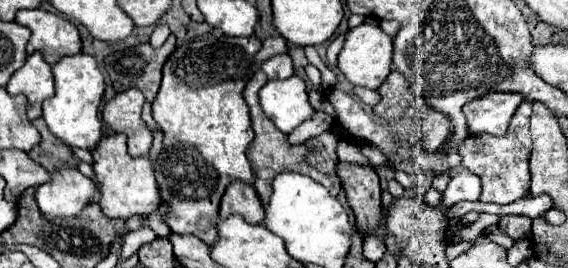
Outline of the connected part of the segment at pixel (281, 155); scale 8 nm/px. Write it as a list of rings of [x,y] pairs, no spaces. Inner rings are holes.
[[[257,70],[257,72],[253,74],[253,78],[247,82],[245,90],[243,90],[243,98],[245,98],[245,102],[247,102],[249,110],[251,110],[251,122],[253,122],[253,130],[255,130],[255,140],[251,142],[251,148],[249,148],[249,154],[247,154],[247,156],[249,156],[251,166],[253,166],[253,172],[255,172],[255,182],[253,182],[253,186],[255,186],[255,190],[259,192],[263,204],[267,206],[269,196],[271,196],[271,182],[273,182],[273,178],[275,178],[279,172],[299,172],[299,174],[311,176],[315,182],[323,184],[333,196],[337,196],[339,190],[341,190],[339,178],[337,178],[335,174],[329,176],[329,174],[317,170],[315,166],[311,166],[311,162],[309,162],[311,150],[307,148],[307,144],[299,144],[299,146],[289,144],[289,142],[287,142],[287,134],[279,132],[279,128],[275,128],[275,124],[263,114],[263,110],[261,110],[261,106],[259,106],[257,92],[261,90],[261,86],[263,86],[265,82],[267,82],[267,76],[263,76],[263,70]]]

